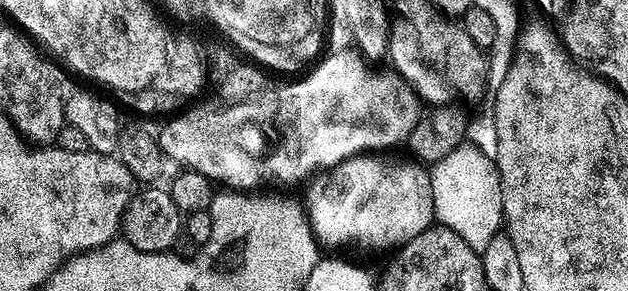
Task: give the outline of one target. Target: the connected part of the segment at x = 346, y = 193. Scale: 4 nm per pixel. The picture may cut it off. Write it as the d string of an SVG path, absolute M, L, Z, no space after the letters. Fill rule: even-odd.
M369 152L345 157L334 166L321 170L308 183L309 191L303 197L303 206L307 211L308 228L322 247L349 246L354 242L357 246L370 246L373 250L385 250L388 246L400 248L419 236L419 232L434 225L430 171L421 164L381 163L377 158L380 157Z

